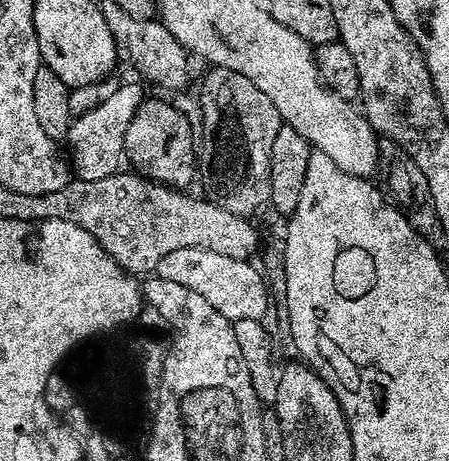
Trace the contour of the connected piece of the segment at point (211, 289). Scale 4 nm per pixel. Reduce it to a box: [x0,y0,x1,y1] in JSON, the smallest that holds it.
[155,247,268,320]

